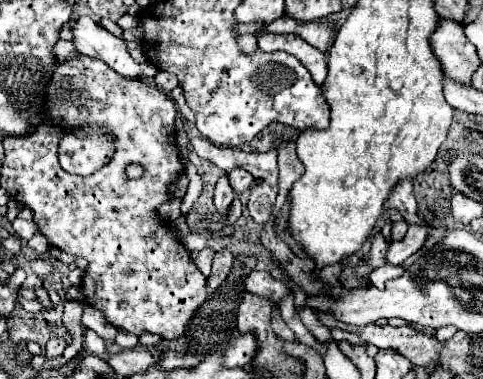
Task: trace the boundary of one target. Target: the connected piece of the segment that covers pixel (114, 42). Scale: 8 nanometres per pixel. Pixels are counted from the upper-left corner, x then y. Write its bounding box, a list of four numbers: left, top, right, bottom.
[70,16,158,78]

